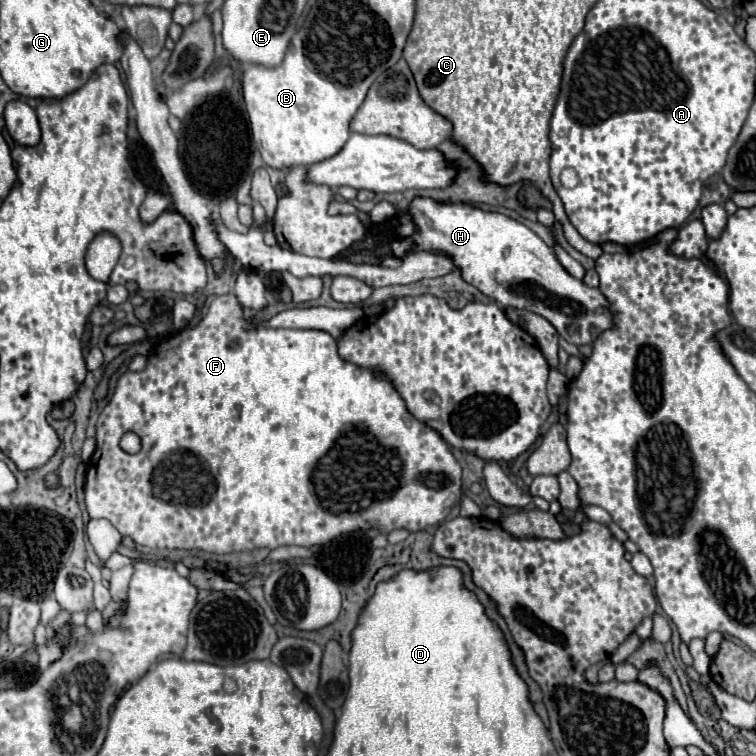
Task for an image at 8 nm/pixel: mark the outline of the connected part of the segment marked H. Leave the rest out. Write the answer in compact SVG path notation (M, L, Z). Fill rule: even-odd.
M416 198L410 204L418 234L394 240L396 256L412 250L436 252L450 258L462 272L462 278L502 306L528 310L544 316L558 334L576 346L594 344L602 332L614 328L610 302L598 290L570 276L556 254L524 224L496 212L482 212L468 204L440 204L432 198Z

